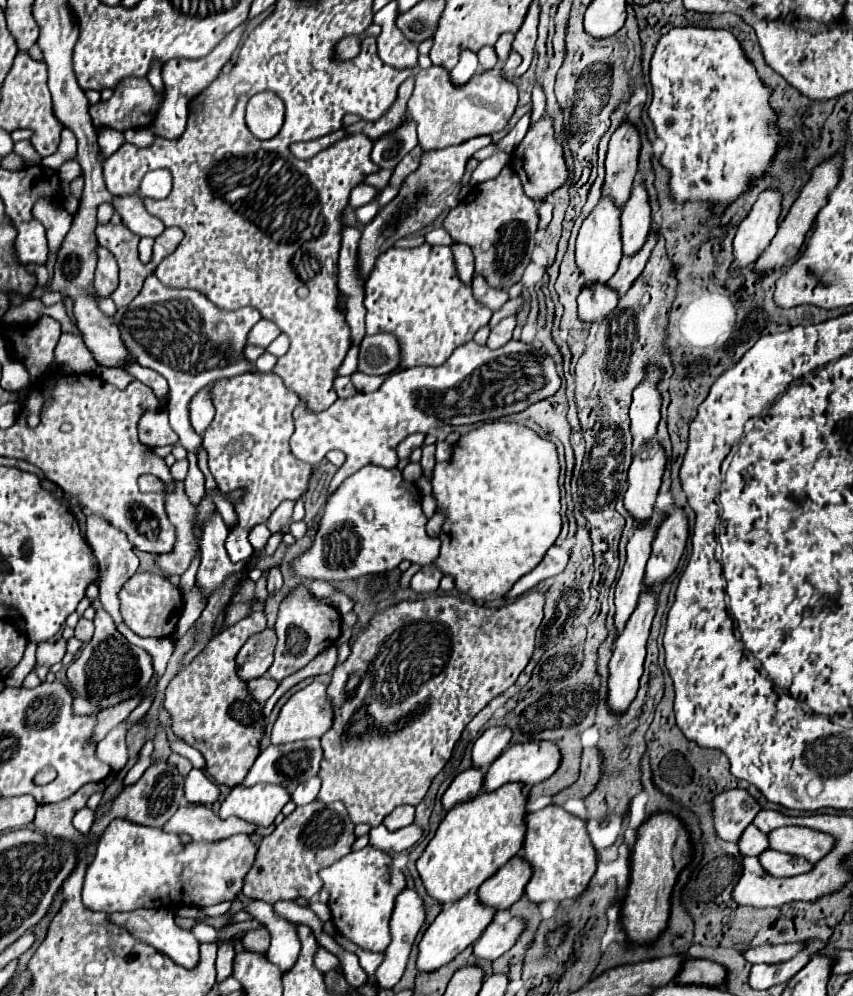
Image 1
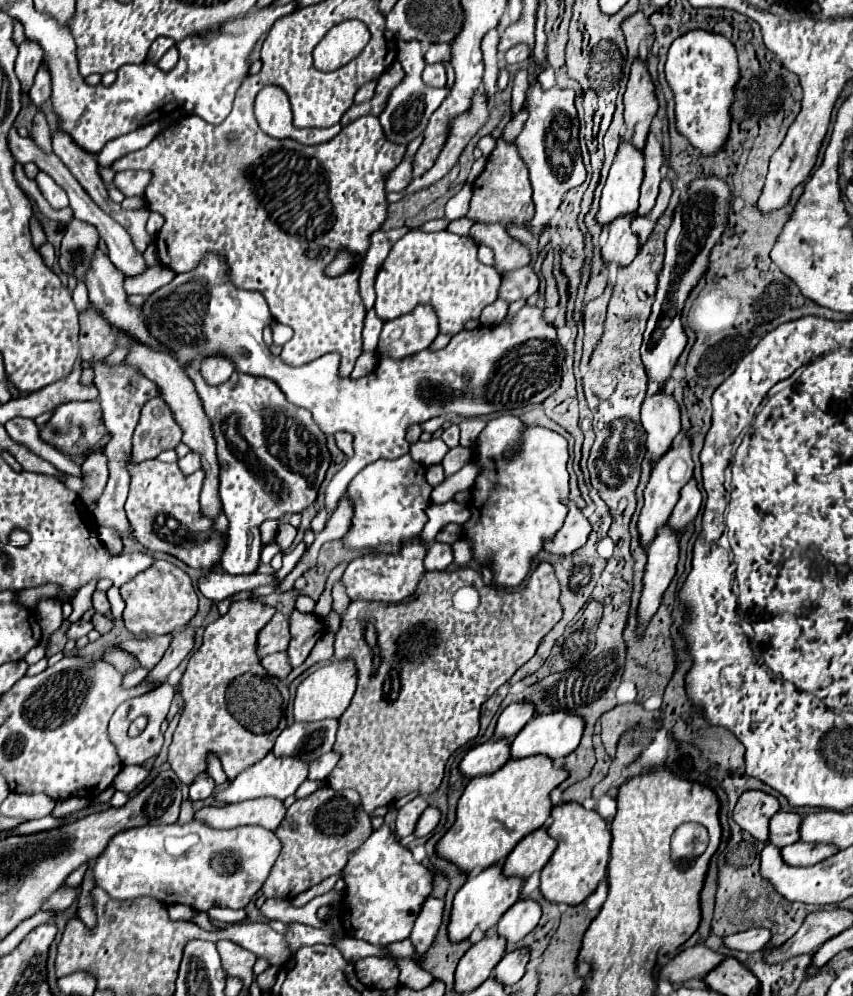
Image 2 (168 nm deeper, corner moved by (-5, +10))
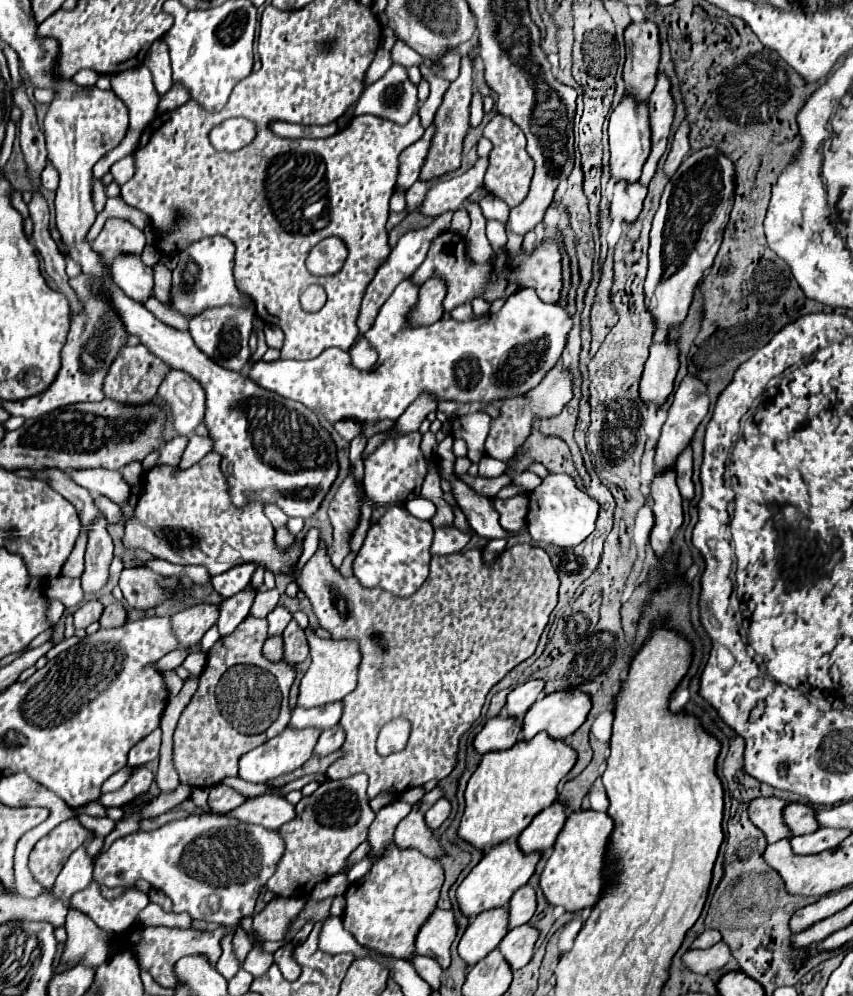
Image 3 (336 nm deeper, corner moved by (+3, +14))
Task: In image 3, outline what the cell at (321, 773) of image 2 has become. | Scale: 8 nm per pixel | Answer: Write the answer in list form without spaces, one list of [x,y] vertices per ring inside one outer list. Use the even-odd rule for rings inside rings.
[[[335,724],[333,728],[327,728],[325,732],[321,732],[315,754],[325,756],[329,752],[335,752],[335,750],[339,750],[343,746],[343,740],[345,740],[345,732],[343,732],[343,728],[339,724]]]

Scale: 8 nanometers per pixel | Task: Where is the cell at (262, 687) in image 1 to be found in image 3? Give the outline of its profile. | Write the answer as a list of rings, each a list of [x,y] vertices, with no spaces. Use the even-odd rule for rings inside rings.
[[[281,636],[267,638],[265,644],[263,644],[263,656],[267,660],[273,660],[273,662],[281,660],[283,658],[283,638]]]

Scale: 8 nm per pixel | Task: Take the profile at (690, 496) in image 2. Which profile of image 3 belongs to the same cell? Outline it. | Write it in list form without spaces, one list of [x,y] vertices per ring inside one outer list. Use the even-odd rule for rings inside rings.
[[[691,444],[681,452],[681,456],[677,458],[677,486],[681,490],[683,498],[693,498],[693,452],[691,452]]]

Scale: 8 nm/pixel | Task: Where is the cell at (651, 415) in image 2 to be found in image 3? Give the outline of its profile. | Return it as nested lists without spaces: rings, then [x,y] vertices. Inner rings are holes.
[[[673,340],[653,342],[651,354],[641,378],[641,398],[657,408],[673,392],[673,380],[679,370],[679,346]]]

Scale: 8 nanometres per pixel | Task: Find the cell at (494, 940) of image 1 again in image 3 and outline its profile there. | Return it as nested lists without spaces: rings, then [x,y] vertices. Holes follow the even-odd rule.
[[[525,884],[521,886],[509,902],[509,928],[517,928],[521,924],[527,924],[531,920],[531,916],[535,914],[535,888]]]

